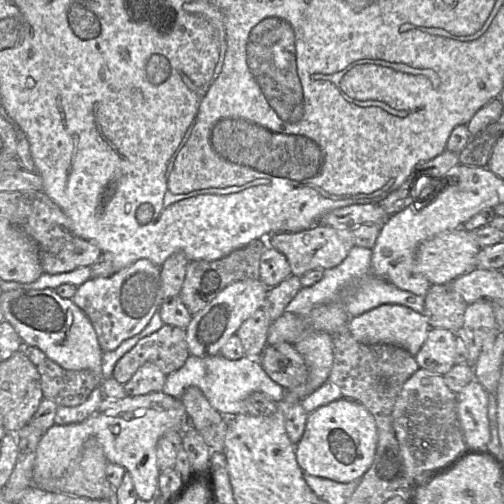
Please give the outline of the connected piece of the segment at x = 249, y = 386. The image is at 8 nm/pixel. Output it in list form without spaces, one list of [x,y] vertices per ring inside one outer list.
[[[221,353],[209,357],[190,355],[179,370],[167,375],[161,392],[181,399],[185,389],[190,386],[198,387],[210,405],[225,417],[247,413],[246,399],[254,392],[264,393],[278,403],[283,400],[287,391],[266,374],[260,359],[245,355],[238,360],[228,360]]]

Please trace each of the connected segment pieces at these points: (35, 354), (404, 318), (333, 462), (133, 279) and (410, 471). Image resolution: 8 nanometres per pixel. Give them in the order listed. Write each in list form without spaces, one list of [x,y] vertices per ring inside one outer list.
[[[23,343],[21,350],[40,374],[43,397],[58,406],[84,403],[102,382],[102,374],[95,374],[91,370],[66,370],[37,347]]]
[[[385,304],[362,315],[351,317],[346,329],[360,343],[394,345],[415,356],[425,342],[430,326],[422,313],[402,305]]]
[[[340,398],[309,413],[302,439],[295,445],[296,460],[303,471],[336,482],[361,479],[371,466],[377,446],[377,427],[361,404]]]
[[[140,259],[110,277],[90,278],[77,287],[72,301],[86,314],[103,352],[115,350],[124,340],[140,333],[163,303],[161,269],[148,259]]]
[[[421,368],[403,384],[391,422],[403,458],[406,484],[421,472],[445,464],[466,447],[457,416],[457,394],[446,386],[442,375]]]

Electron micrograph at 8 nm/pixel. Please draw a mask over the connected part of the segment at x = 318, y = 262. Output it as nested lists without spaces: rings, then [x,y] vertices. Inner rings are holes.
[[[317,224],[298,232],[278,232],[266,238],[268,246],[285,255],[292,274],[298,277],[315,269],[330,269],[338,266],[355,246],[352,229],[335,228]]]

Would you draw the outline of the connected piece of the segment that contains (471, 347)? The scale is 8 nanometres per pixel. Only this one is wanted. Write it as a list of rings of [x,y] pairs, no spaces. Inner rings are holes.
[[[487,301],[474,302],[467,305],[464,313],[463,326],[458,335],[461,335],[468,351],[467,364],[474,367],[480,354],[485,338],[496,328],[494,305]]]

